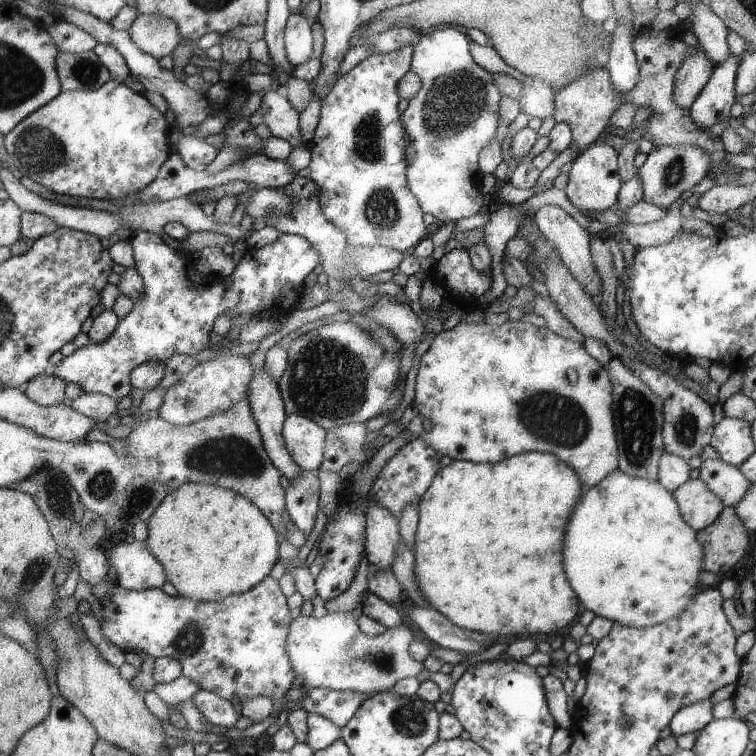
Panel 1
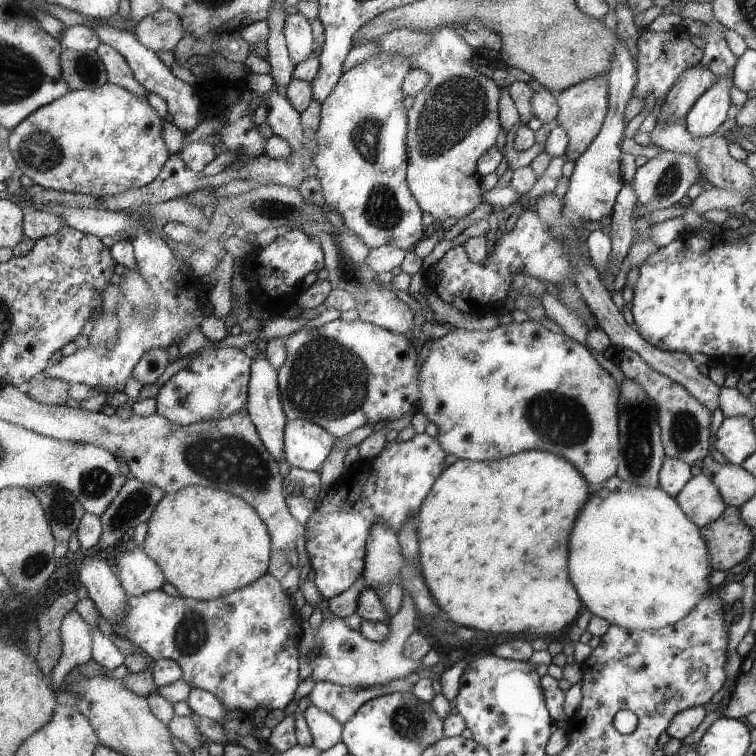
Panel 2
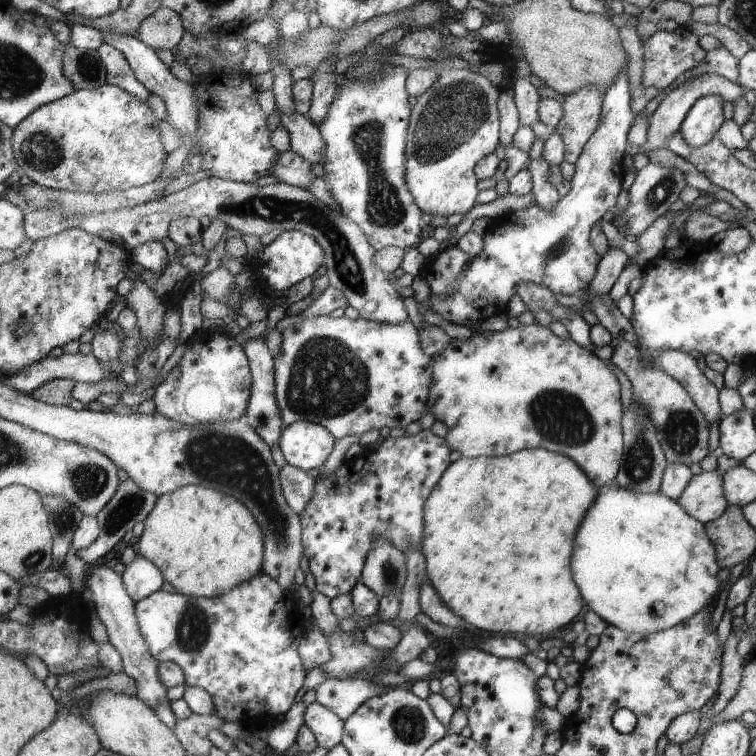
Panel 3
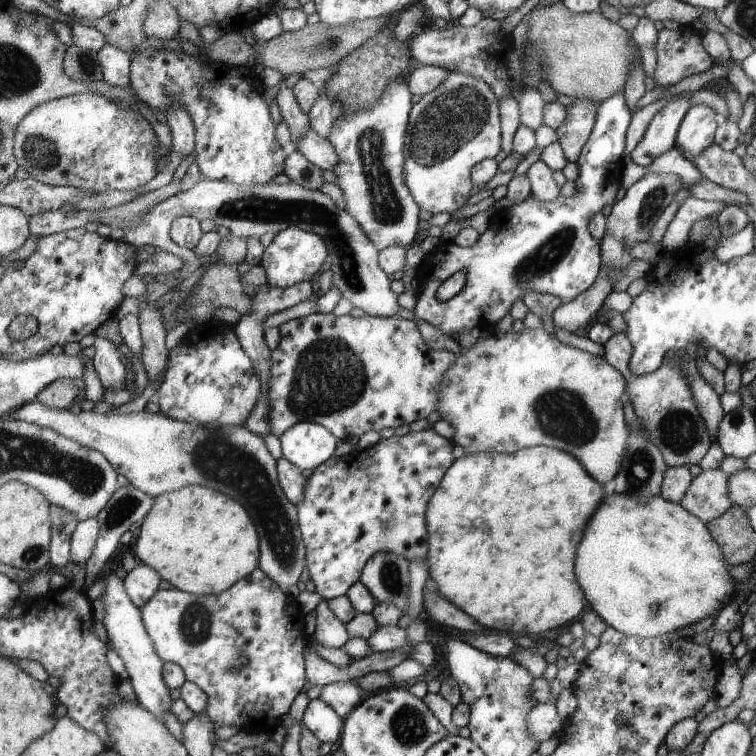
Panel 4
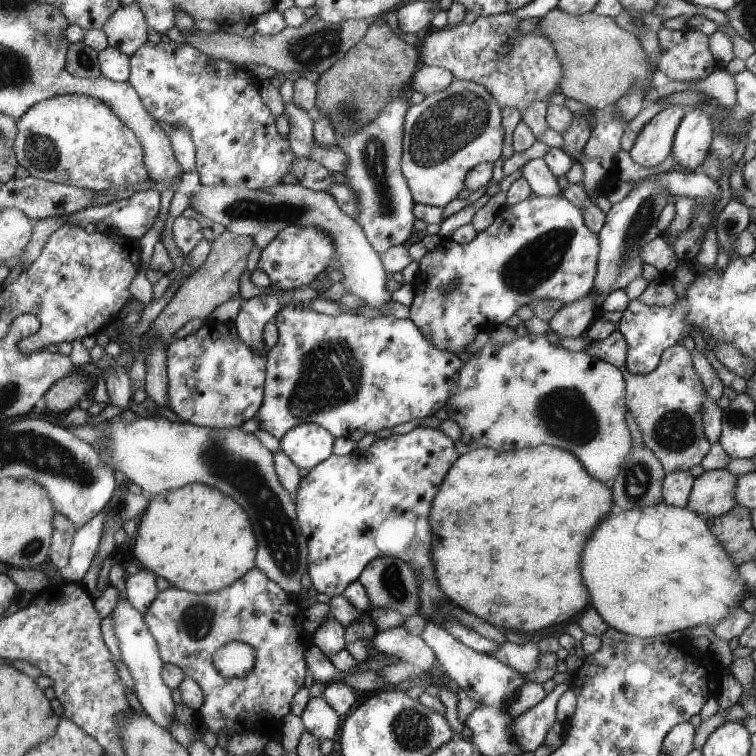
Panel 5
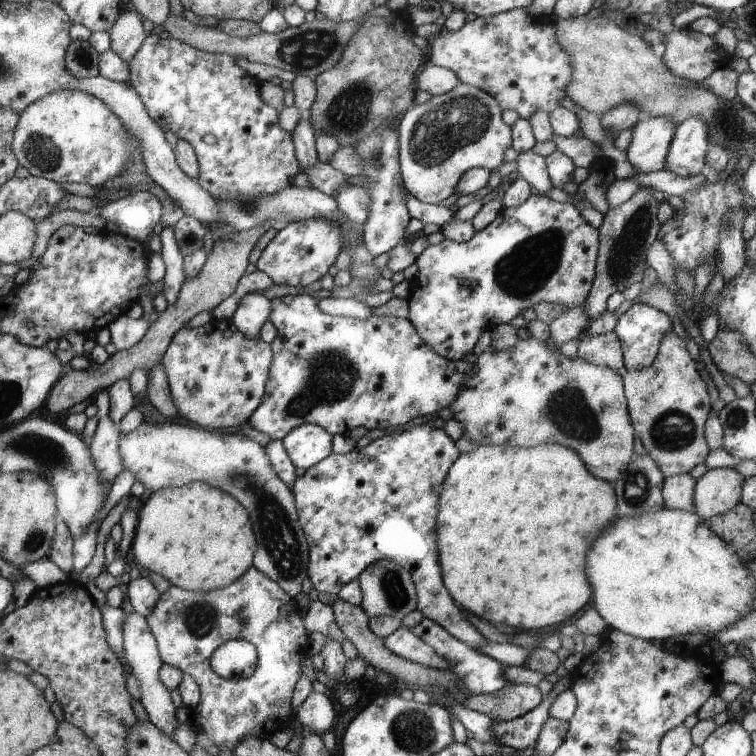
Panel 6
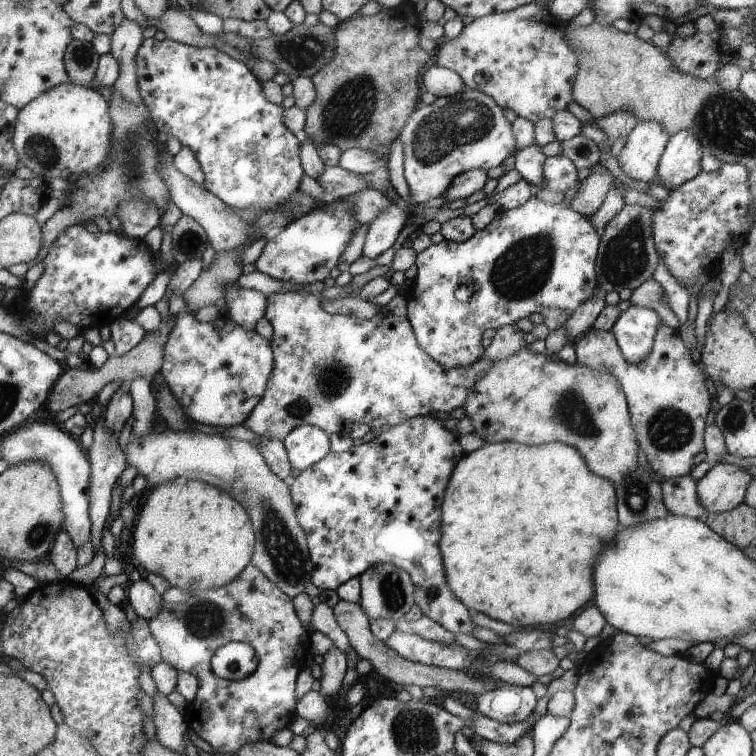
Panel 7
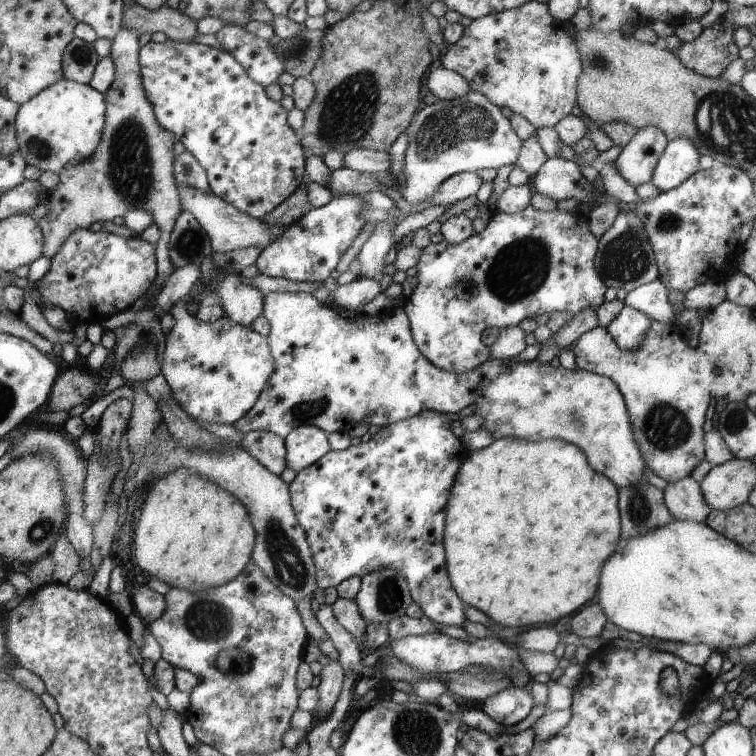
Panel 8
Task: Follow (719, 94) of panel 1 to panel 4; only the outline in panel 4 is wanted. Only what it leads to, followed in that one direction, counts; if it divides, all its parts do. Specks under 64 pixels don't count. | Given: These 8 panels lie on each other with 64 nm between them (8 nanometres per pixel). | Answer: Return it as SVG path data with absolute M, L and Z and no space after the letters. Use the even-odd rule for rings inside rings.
M691 106L678 129L674 147L682 150L680 153L688 160L700 157L713 144L720 119L710 106Z

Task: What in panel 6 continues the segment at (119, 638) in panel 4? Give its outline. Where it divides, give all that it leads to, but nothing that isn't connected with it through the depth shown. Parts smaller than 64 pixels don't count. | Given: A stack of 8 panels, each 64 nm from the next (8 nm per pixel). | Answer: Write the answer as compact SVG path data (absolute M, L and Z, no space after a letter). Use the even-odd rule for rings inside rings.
M136 611L134 613L126 613L126 620L122 626L123 648L127 664L130 665L131 673L136 675L140 682L142 696L140 696L141 704L148 713L150 723L157 726L166 738L170 738L172 742L176 742L176 734L183 724L177 715L177 706L171 699L171 692L166 690L166 686L160 682L158 670L160 670L163 662L159 655L156 637L149 629L146 618Z

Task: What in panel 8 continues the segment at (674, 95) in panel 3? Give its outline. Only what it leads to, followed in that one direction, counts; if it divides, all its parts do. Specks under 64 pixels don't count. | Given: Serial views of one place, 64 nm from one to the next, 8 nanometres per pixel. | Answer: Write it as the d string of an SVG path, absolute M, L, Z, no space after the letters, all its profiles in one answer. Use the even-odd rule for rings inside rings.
M640 128L630 144L622 148L615 161L618 172L634 188L644 182L650 182L652 172L668 143L666 134L660 128Z

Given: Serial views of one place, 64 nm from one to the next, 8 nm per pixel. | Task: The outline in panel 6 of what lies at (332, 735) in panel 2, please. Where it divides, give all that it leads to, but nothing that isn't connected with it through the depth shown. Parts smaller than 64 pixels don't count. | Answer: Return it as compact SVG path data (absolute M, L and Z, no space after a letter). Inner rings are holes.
M312 692L298 708L296 718L306 731L324 735L334 726L336 710L328 693Z

